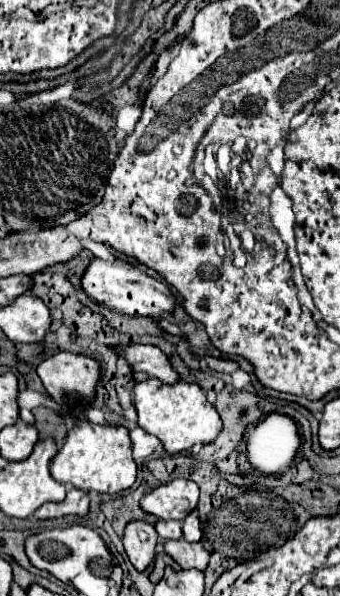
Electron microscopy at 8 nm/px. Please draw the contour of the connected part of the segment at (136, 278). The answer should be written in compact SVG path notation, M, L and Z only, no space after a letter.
M92 257L82 275L82 289L90 299L110 307L116 313L124 313L124 315L144 315L144 317L156 319L162 313L170 313L176 305L172 291L166 283L146 275L138 267L120 265L116 259L104 261L104 259Z

